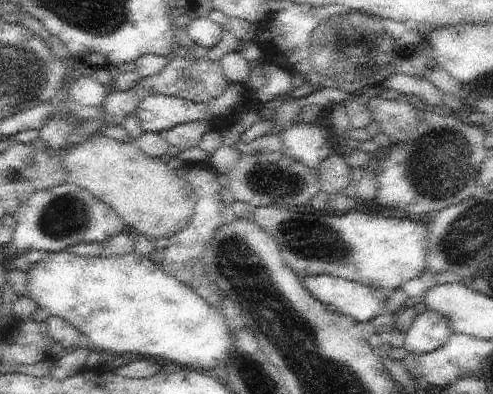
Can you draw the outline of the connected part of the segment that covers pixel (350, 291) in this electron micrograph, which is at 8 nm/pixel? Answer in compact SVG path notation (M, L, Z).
M308 275L302 282L324 306L336 306L339 313L351 316L361 325L385 311L388 294L382 290L332 275Z

